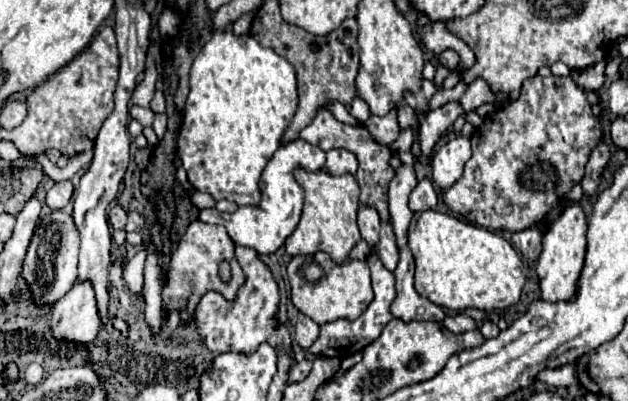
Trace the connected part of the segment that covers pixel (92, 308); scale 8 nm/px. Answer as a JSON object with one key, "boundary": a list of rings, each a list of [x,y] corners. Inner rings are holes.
{"boundary":[[[78,280],[72,290],[60,298],[52,314],[52,332],[68,342],[92,344],[100,332],[100,314],[96,314],[96,294],[92,282]]]}

